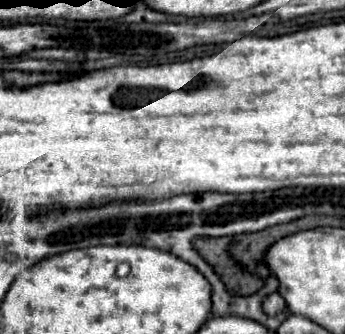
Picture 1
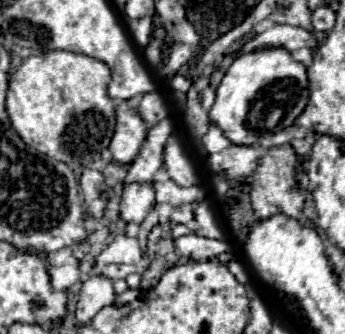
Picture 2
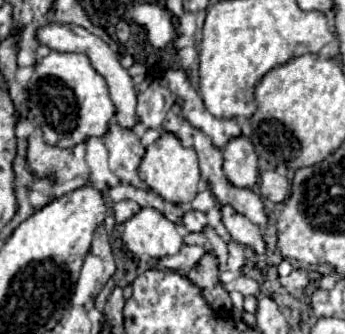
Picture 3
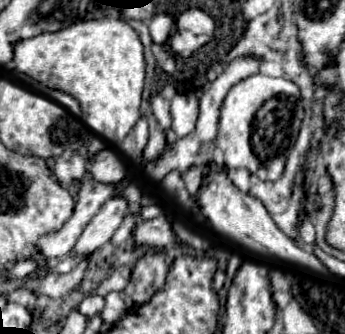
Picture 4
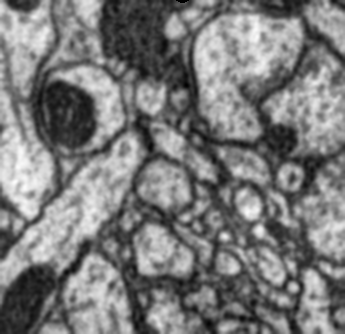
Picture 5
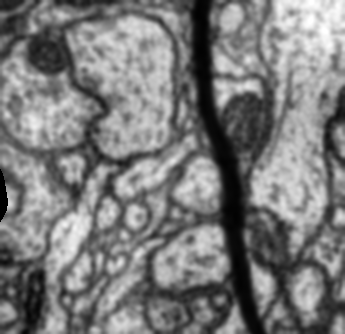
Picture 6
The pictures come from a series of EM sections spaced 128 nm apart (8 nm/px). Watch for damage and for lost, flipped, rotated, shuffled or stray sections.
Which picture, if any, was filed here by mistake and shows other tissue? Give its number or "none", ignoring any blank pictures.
1

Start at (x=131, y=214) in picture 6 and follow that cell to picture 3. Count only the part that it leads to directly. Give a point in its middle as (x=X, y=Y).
(x=193, y=222)

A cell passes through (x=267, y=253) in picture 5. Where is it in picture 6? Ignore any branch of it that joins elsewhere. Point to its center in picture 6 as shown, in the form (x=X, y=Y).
(x=81, y=276)

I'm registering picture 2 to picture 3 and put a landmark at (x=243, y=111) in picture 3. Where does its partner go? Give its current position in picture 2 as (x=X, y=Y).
(x=118, y=103)

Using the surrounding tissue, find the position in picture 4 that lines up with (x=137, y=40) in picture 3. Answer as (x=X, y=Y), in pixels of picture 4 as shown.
(x=200, y=53)

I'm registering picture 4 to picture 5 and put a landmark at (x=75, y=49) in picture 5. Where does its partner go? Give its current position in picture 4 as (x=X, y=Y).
(x=261, y=63)

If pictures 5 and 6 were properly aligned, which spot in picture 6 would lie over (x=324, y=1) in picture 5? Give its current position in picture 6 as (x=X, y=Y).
(x=29, y=0)

